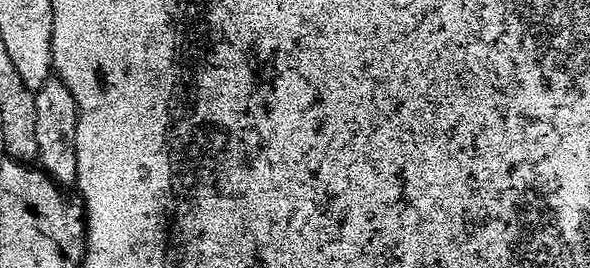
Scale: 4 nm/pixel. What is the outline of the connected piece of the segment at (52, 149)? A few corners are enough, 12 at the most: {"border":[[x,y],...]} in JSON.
{"border":[[62,79],[35,93],[36,162],[58,187],[79,173],[79,105]]}

